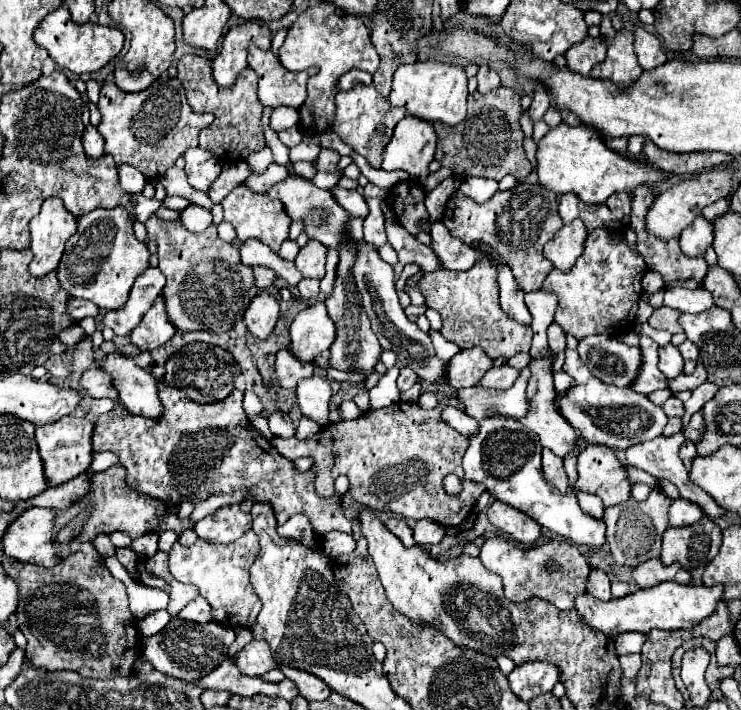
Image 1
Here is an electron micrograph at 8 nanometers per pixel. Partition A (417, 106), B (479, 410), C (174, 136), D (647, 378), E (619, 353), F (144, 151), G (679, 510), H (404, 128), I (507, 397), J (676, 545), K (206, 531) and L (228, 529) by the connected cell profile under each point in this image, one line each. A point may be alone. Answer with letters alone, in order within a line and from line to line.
A
B I
C F
D
E
G
H
J
K L

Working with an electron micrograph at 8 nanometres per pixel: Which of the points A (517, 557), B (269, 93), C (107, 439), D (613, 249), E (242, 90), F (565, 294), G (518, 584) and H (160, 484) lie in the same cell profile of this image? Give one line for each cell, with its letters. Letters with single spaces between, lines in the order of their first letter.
A G
B
C H
D F
E

